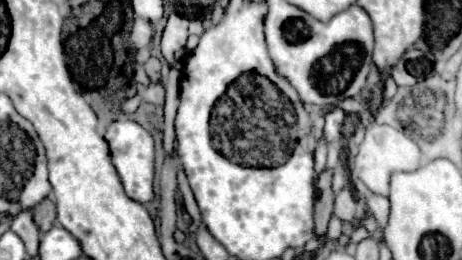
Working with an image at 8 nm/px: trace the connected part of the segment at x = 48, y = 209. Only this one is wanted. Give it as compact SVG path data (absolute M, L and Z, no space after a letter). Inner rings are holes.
M45 198L43 202L39 202L31 212L33 212L33 222L37 224L39 232L49 232L57 222L55 204L51 198Z

